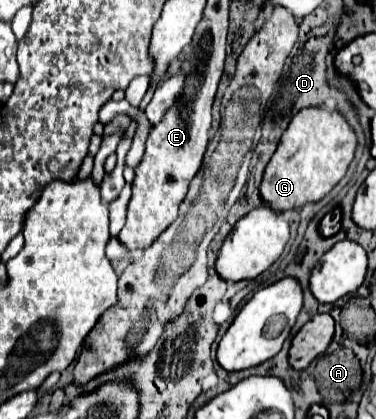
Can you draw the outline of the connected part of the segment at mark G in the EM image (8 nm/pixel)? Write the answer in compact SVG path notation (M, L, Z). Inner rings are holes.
M300 110L288 124L278 150L264 170L260 198L276 212L298 210L308 202L322 200L346 174L356 150L356 134L350 124L334 110Z

